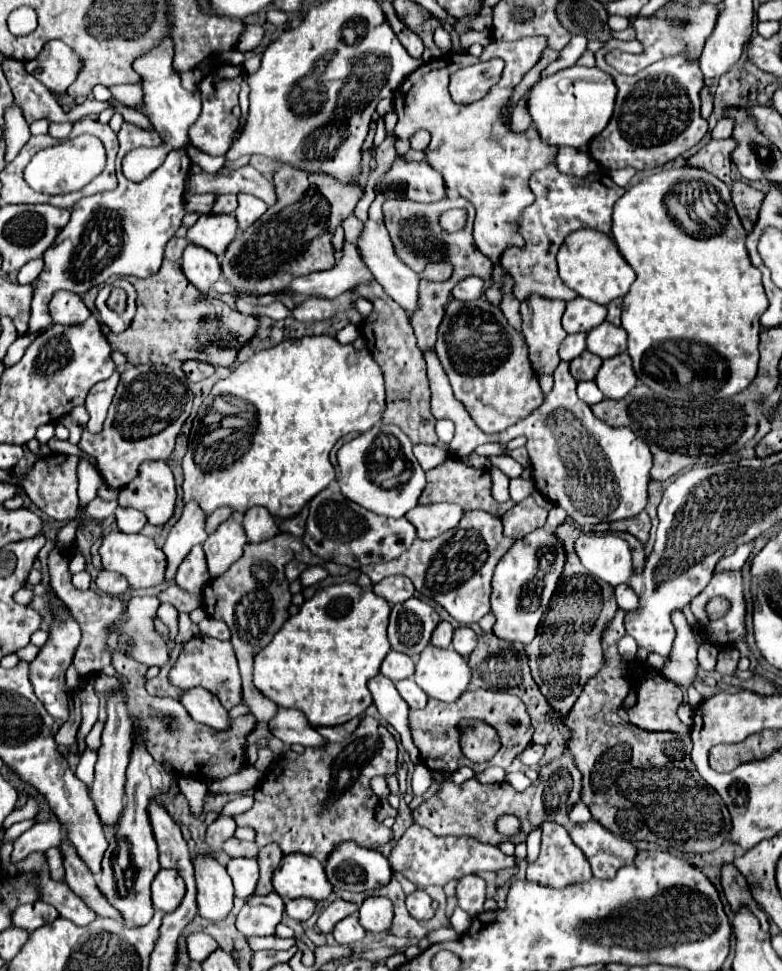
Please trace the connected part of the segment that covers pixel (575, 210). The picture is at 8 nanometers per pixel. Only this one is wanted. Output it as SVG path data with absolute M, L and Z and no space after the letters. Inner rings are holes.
M551 164L533 174L531 190L535 194L535 202L531 206L527 206L519 218L519 234L523 236L525 246L505 250L505 258L501 254L499 262L515 278L513 294L519 300L525 300L529 294L537 292L545 298L563 298L569 302L577 294L561 282L559 274L557 274L555 254L557 254L559 246L563 244L563 240L573 230L595 228L599 232L609 234L613 204L625 194L625 188L617 186L611 180L607 170L597 170L585 178L577 178L577 176L561 174L557 170L557 166Z

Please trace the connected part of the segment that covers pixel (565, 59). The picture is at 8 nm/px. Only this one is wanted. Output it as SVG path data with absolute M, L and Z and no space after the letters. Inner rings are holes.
M573 36L573 38L569 40L569 44L561 50L559 58L557 58L555 62L551 62L551 64L543 70L543 76L549 76L549 74L553 74L553 72L557 72L557 70L563 70L563 68L573 66L573 64L577 62L577 58L585 52L585 48L587 48L587 38L585 38L585 36Z

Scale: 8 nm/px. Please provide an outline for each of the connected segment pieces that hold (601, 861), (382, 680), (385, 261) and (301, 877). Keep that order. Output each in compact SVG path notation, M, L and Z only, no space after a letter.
M599 822L573 826L571 840L583 850L585 858L591 864L593 876L599 880L613 878L615 872L621 866L633 862L637 854L637 848L631 842L613 836Z
M377 674L369 682L369 692L373 694L373 704L377 706L381 718L385 718L385 722L389 722L401 734L401 742L403 742L405 750L409 752L413 764L417 764L421 758L419 758L417 746L413 746L413 738L411 738L411 730L409 730L409 720L407 720L409 706L399 696L395 684L389 678L385 678L383 674Z
M377 192L377 198L373 200L371 208L369 208L369 220L365 222L365 230L359 238L359 244L357 248L361 250L361 258L363 262L369 266L369 270L373 272L375 280L385 288L385 292L399 304L403 306L405 310L413 312L417 310L419 302L417 302L417 286L419 286L419 276L409 270L409 266L405 266L395 254L393 254L393 242L385 230L385 224L383 224L383 214L381 214L381 206L383 202L387 200L387 196L383 192Z
M307 854L283 856L273 876L273 888L281 898L311 898L315 902L329 898L333 892L323 864Z

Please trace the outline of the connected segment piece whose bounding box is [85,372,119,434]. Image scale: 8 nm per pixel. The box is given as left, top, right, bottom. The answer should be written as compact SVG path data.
M115 372L109 380L103 380L99 384L95 384L87 396L87 410L91 414L91 420L87 422L87 428L91 430L91 434L99 434L101 432L101 426L105 422L105 414L107 414L107 408L113 400L113 394L115 394L115 386L119 382L119 374Z

